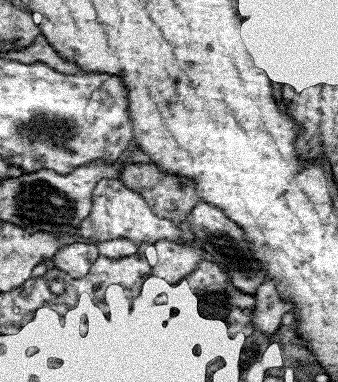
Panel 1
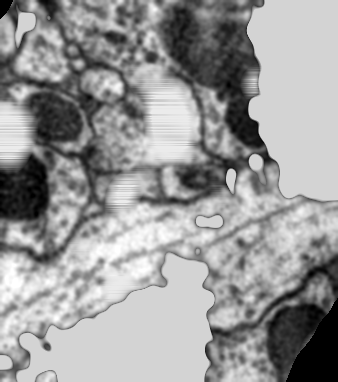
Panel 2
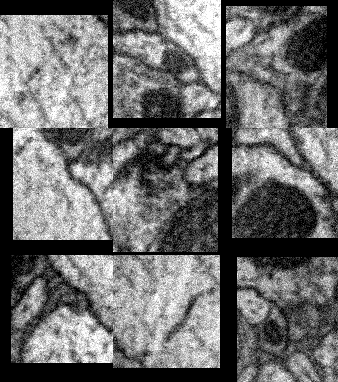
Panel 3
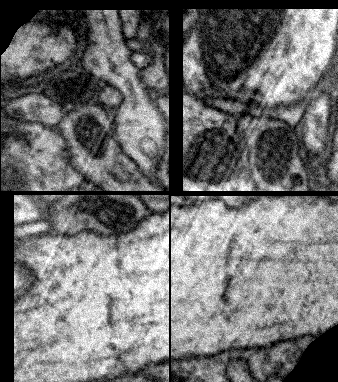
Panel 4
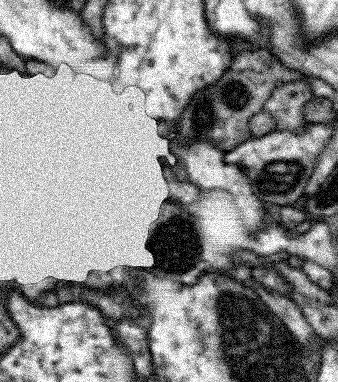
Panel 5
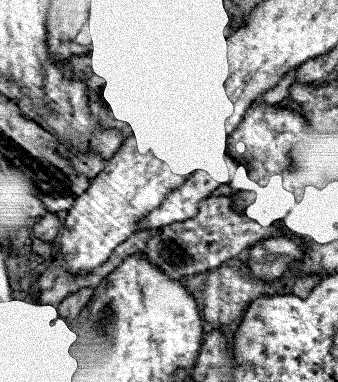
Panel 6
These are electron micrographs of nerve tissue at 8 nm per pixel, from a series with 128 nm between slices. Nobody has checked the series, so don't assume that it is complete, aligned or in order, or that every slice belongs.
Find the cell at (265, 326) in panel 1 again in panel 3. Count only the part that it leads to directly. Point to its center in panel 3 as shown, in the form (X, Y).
(35, 299)

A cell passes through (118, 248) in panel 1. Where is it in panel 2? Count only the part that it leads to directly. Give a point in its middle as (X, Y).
(135, 99)

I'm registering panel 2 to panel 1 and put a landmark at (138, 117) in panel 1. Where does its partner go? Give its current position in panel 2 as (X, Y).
(85, 241)

